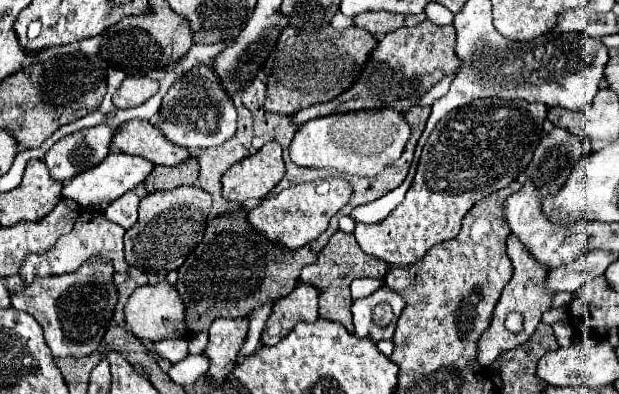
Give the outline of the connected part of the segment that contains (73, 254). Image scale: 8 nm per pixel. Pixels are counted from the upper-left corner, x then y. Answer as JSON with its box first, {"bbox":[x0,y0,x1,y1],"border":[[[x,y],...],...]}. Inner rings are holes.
{"bbox":[20,210,130,282],"border":[[[86,210],[74,222],[72,232],[68,232],[66,236],[60,236],[60,240],[48,252],[26,256],[26,260],[22,262],[22,268],[20,268],[20,276],[22,276],[24,282],[32,282],[34,278],[76,272],[84,262],[88,262],[88,258],[92,254],[102,254],[108,262],[114,264],[114,272],[116,274],[124,274],[126,270],[130,270],[130,266],[124,260],[122,238],[124,238],[124,230],[118,224],[106,220],[102,216],[102,212],[90,212],[90,210]]]}

